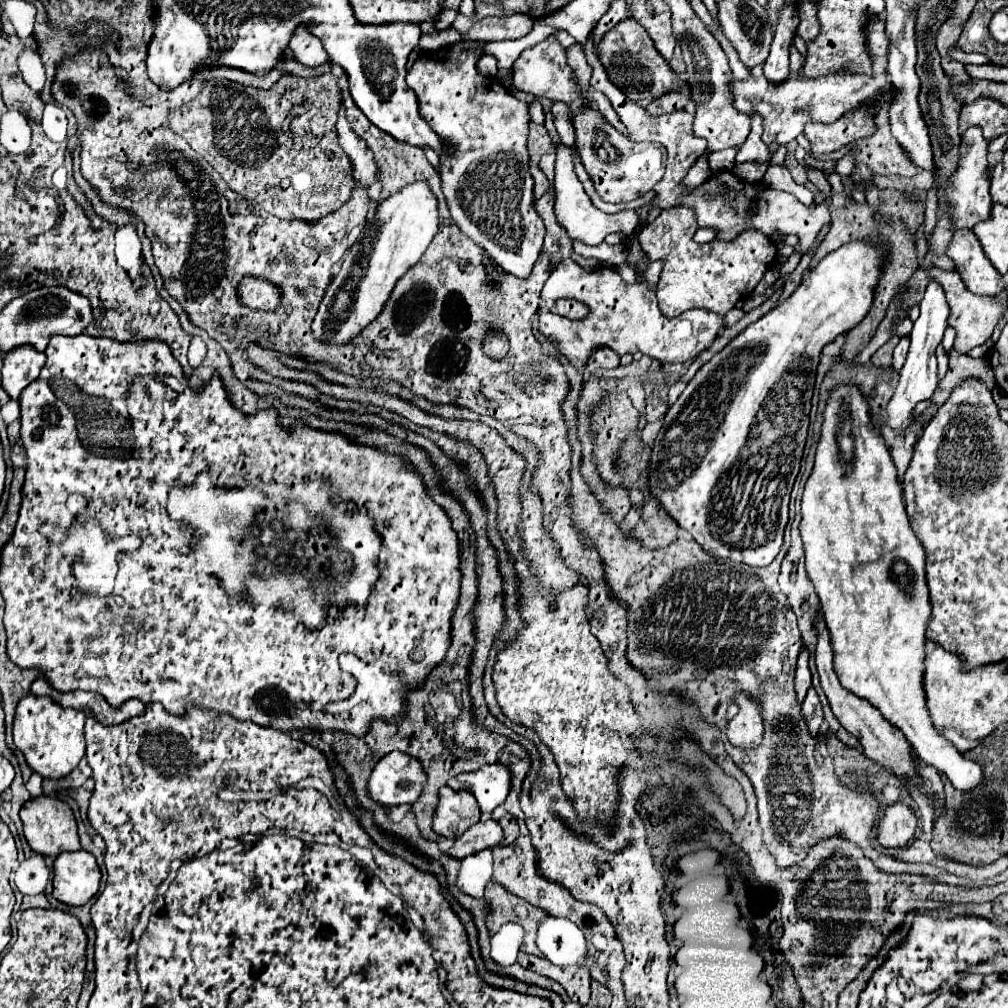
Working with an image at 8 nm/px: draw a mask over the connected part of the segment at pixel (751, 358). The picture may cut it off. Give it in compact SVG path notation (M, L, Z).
M854 241L826 255L784 303L744 329L702 365L664 415L664 425L650 455L650 491L666 513L676 519L706 553L752 567L766 567L778 555L788 521L790 491L806 443L820 351L864 319L872 305L872 293L880 277L884 255L886 245L870 245L864 241Z

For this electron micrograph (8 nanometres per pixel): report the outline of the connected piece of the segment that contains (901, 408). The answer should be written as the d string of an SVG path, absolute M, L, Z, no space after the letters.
M930 281L930 285L926 287L926 293L924 293L924 299L920 301L920 317L916 319L914 323L914 329L910 333L910 351L908 351L908 357L906 357L906 363L900 371L900 383L896 387L896 393L894 397L890 399L886 411L888 411L888 417L884 421L878 421L878 427L882 423L890 425L894 431L904 431L912 421L914 421L914 415L912 415L912 409L918 401L926 401L932 397L936 385L938 385L938 363L936 363L936 347L938 343L942 341L944 337L944 331L948 327L948 315L950 315L950 307L946 305L946 293L942 293L942 285L938 285L938 281Z

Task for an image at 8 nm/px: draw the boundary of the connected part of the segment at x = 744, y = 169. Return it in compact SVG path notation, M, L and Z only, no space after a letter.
M740 163L734 167L734 175L750 183L760 183L764 171L766 171L766 165L762 163Z

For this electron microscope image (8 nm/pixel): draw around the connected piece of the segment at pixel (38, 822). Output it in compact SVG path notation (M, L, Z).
M44 795L38 799L30 799L22 807L20 817L24 823L24 837L28 839L28 845L32 847L32 851L46 855L46 857L56 857L62 851L78 851L80 849L74 813L62 801L52 799L52 797L44 797Z

